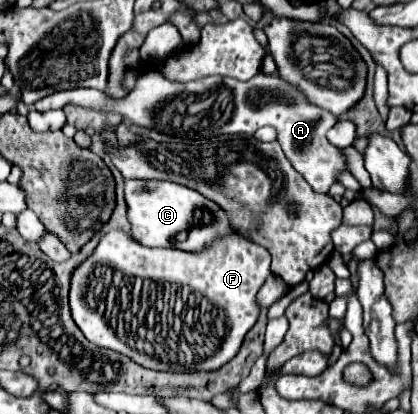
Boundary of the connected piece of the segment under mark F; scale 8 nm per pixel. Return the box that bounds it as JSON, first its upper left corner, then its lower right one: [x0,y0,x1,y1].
[69,230,271,372]

